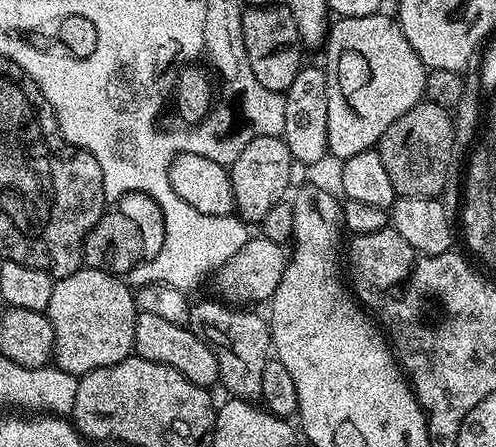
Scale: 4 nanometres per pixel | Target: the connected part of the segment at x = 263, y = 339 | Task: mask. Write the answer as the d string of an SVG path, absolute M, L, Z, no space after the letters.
M222 299L215 301L196 300L189 311L187 328L197 335L217 355L219 381L228 389L232 398L258 402L263 396L261 378L265 363L273 353L271 343L271 326L268 318L259 313L250 313L247 307L232 307Z

